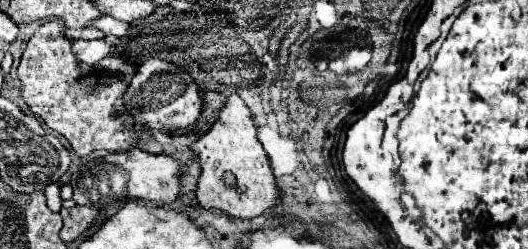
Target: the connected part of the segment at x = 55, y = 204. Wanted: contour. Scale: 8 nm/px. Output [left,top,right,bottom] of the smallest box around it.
[43,185,63,213]

